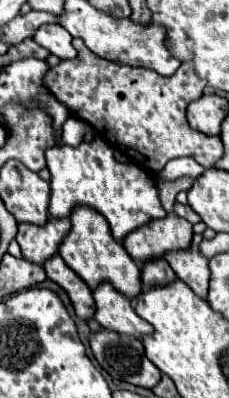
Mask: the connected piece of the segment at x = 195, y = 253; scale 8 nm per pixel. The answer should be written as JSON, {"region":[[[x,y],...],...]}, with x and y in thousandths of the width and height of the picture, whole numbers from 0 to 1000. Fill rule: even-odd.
{"region":[[[847,588],[830,623],[821,628],[751,628],[751,633],[734,633],[725,658],[751,668],[751,678],[769,683],[769,693],[786,704],[803,704],[865,744],[900,749],[917,678],[900,668],[908,648],[891,648],[873,638],[873,608],[882,608],[882,593]]]}

